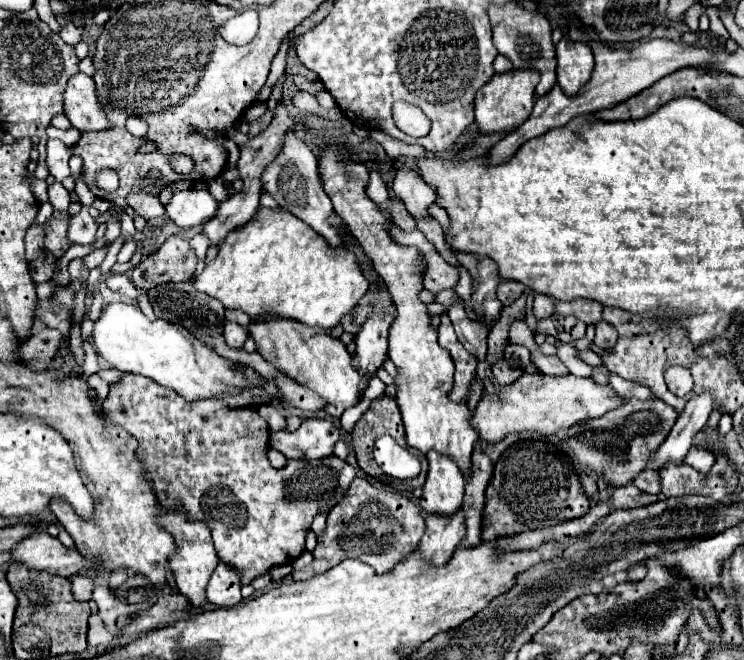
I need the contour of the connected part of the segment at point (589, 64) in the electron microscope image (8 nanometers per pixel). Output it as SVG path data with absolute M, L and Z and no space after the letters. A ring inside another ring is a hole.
M562 38L556 46L558 84L564 94L574 96L588 80L594 68L594 56L588 44Z

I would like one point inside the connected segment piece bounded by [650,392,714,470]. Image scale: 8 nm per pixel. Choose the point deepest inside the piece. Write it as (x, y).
(693, 419)

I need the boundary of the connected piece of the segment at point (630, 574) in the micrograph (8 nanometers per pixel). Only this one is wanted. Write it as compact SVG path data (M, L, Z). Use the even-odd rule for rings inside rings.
M638 562L638 564L634 564L634 566L630 566L630 568L626 570L626 578L632 580L632 582L640 582L640 580L644 580L646 572L648 572L646 564L640 564L640 562Z

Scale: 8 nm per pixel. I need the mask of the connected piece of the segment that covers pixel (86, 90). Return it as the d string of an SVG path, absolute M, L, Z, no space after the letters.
M78 72L68 80L66 86L66 116L72 122L72 126L80 132L90 132L90 130L108 130L112 124L108 122L98 94L96 94L96 84L90 76Z

